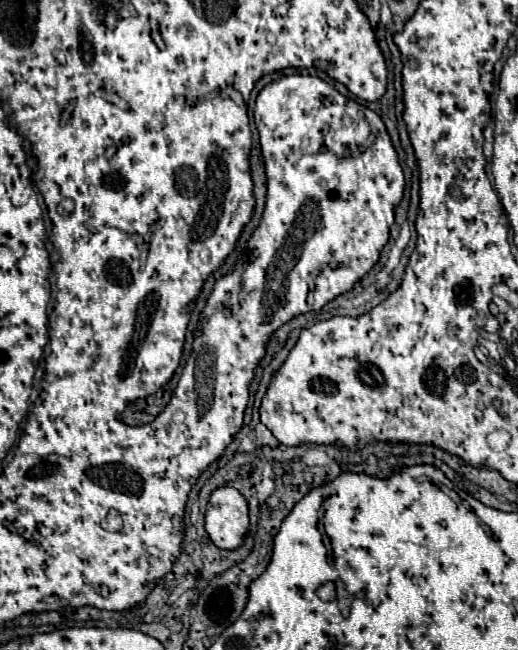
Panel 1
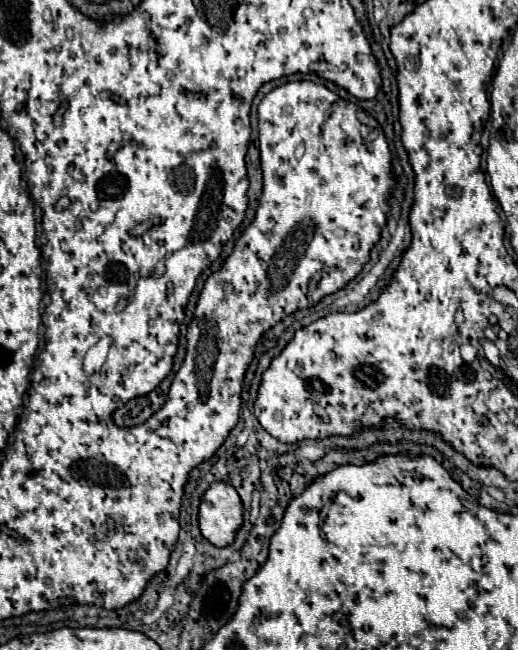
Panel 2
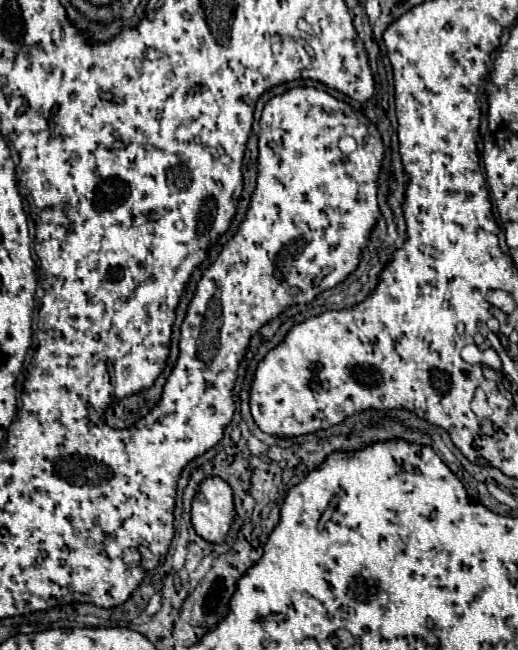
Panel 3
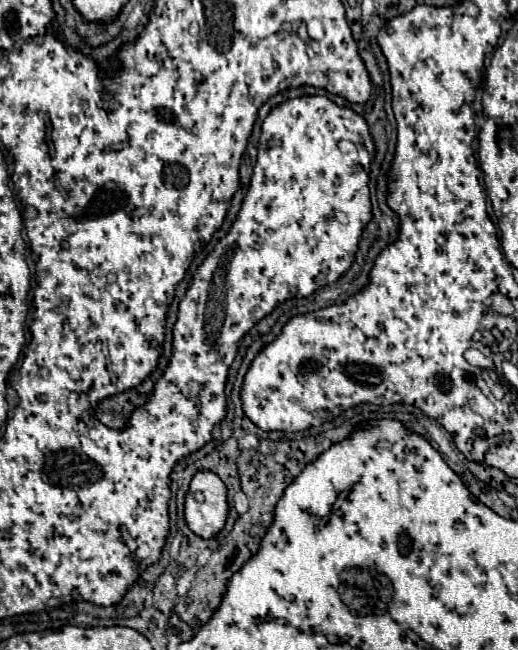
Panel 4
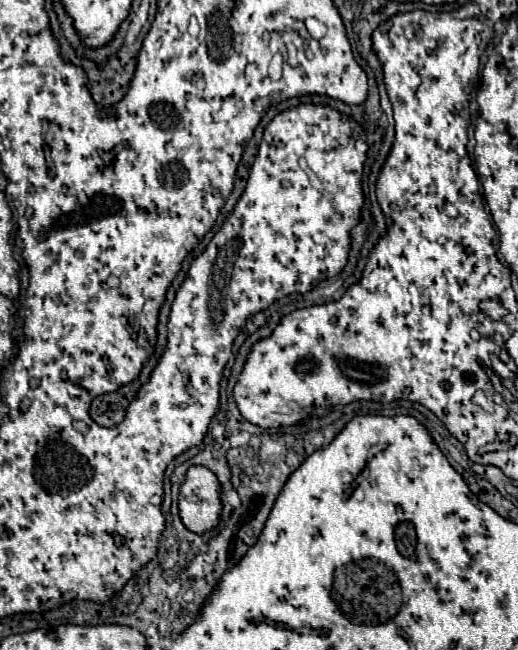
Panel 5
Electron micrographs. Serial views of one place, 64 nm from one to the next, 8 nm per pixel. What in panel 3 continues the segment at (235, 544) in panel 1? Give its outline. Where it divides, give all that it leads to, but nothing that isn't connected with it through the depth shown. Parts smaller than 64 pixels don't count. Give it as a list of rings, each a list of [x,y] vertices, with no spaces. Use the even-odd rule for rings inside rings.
[[[206,478],[192,502],[192,524],[196,532],[212,544],[222,544],[234,518],[232,488],[222,478]]]

